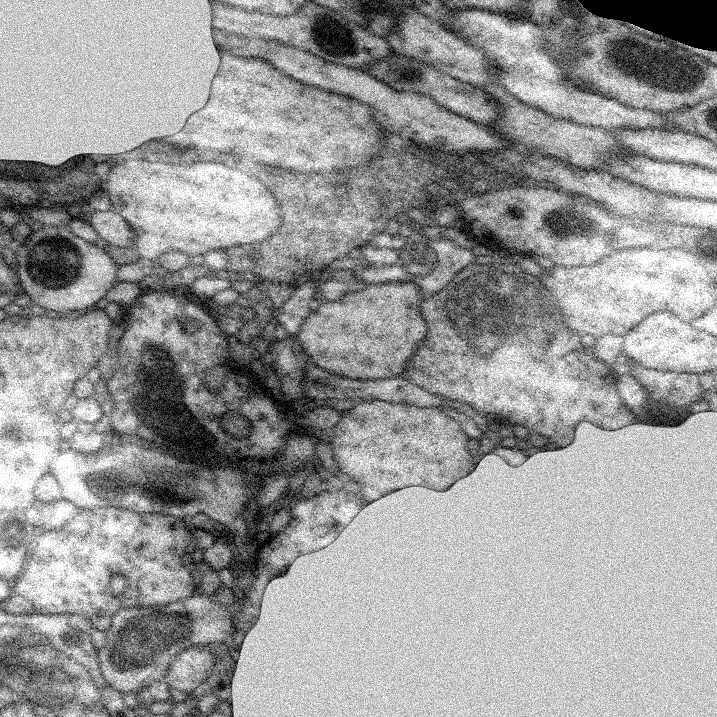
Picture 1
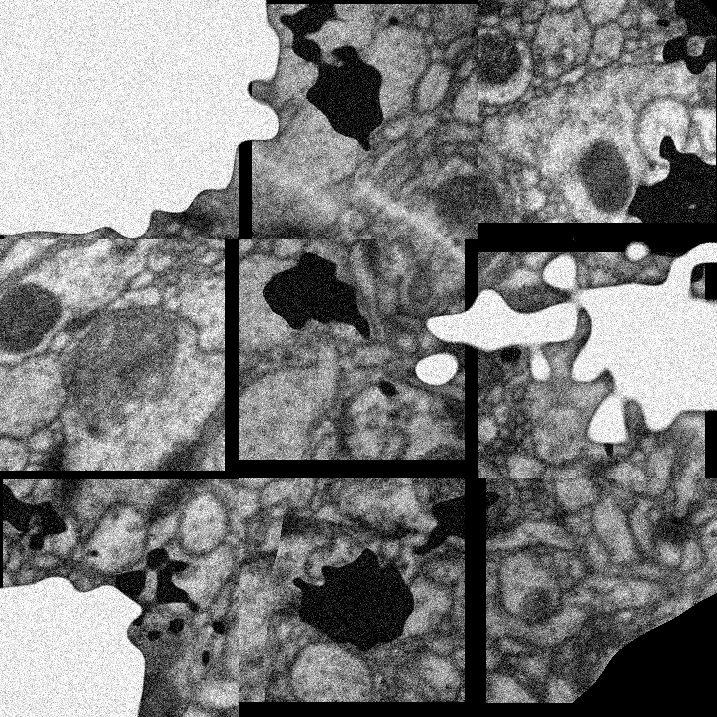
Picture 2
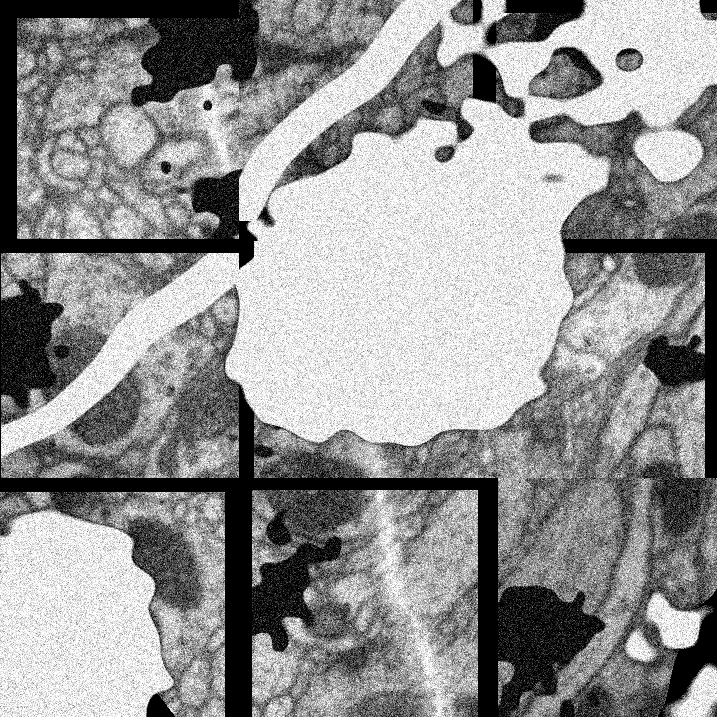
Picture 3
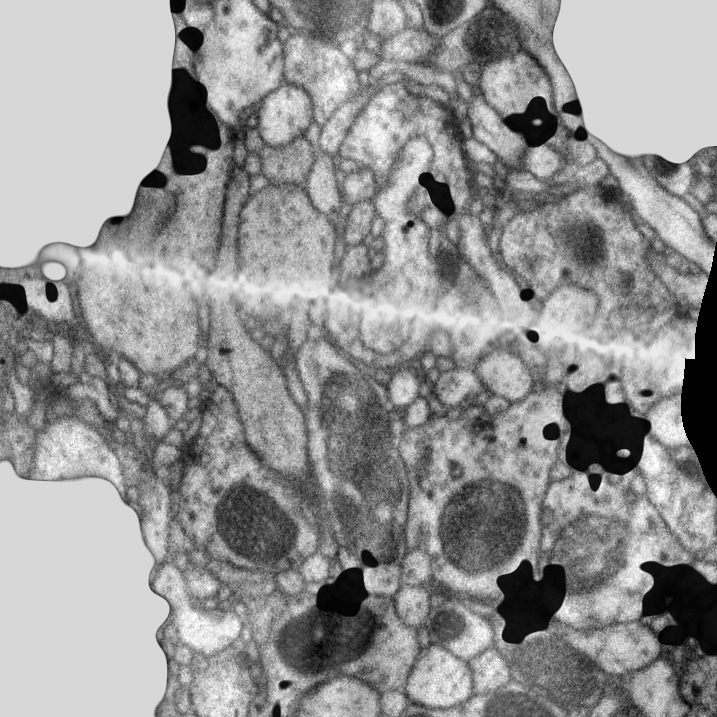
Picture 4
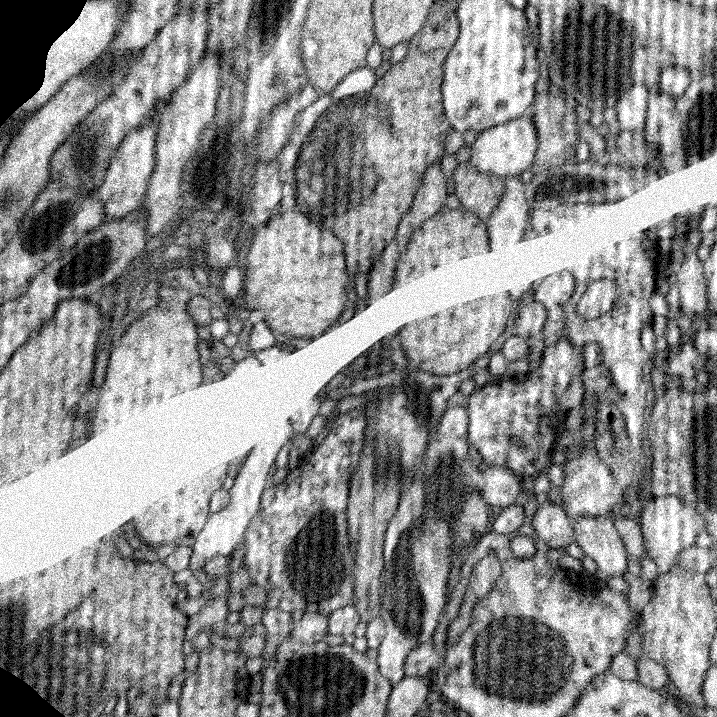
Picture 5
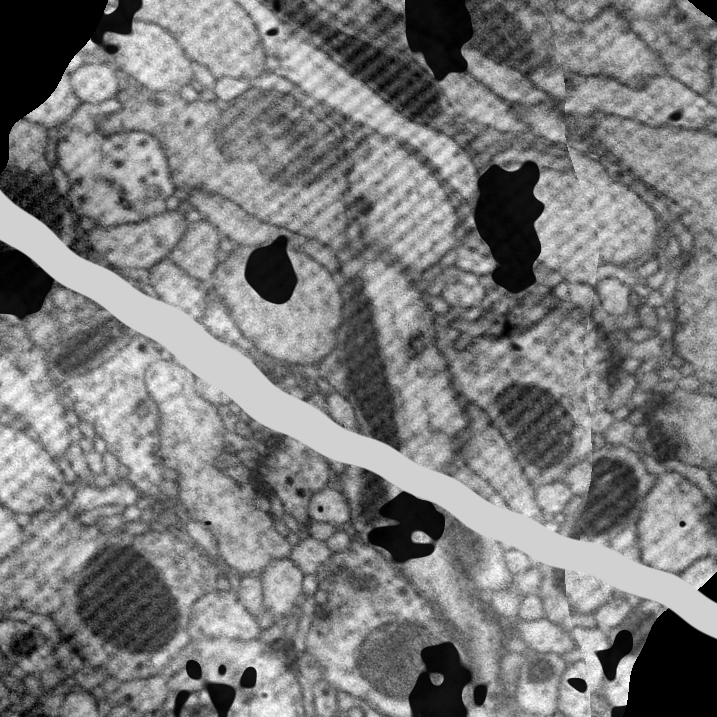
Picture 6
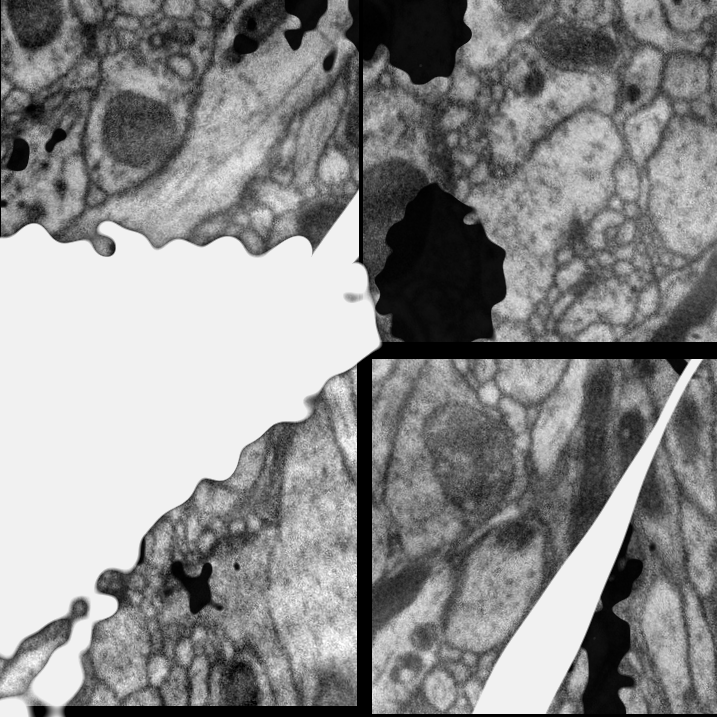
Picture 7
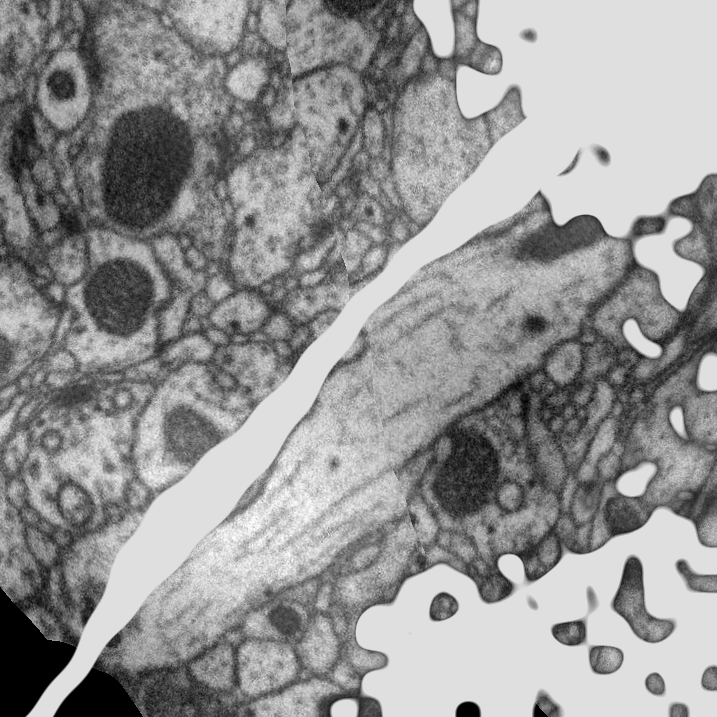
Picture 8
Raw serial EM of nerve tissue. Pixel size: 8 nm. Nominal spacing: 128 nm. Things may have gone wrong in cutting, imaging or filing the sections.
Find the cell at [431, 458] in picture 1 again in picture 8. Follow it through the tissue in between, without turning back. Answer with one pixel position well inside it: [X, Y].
[446, 119]

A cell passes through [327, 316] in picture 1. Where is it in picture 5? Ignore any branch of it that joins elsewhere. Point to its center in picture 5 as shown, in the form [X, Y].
[296, 277]

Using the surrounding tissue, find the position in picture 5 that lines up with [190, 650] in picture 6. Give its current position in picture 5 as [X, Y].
[706, 537]

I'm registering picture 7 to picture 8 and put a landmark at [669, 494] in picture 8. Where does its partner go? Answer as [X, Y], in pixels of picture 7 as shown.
[248, 461]

